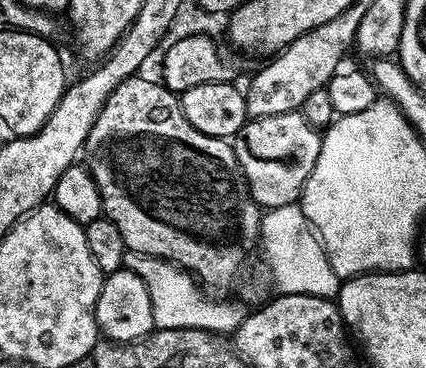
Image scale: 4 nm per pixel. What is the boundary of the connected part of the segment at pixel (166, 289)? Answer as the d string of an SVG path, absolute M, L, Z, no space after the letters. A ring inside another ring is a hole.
M128 251L124 268L130 269L132 273L139 275L139 279L143 279L143 287L147 287L147 295L151 298L151 315L156 328L202 329L232 335L245 322L246 302L240 299L218 299L210 295L193 274L185 272L180 265L175 265L172 261L143 255L139 251Z

